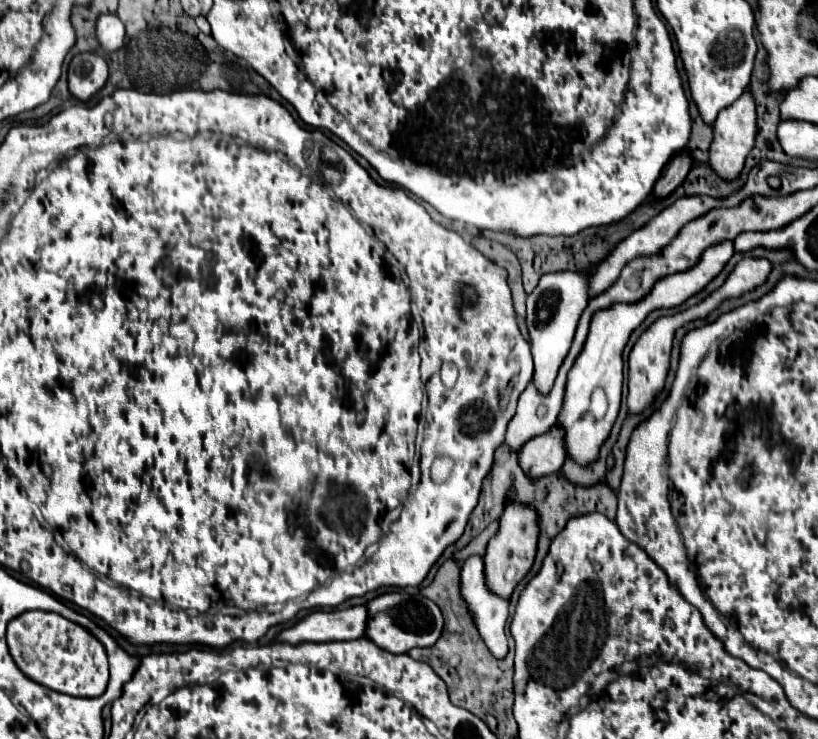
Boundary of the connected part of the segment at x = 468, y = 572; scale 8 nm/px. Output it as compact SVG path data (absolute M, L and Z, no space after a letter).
M470 556L464 566L462 566L462 574L460 574L460 596L472 616L472 622L478 630L478 634L482 636L484 644L488 646L488 650L492 652L494 658L504 658L508 654L508 642L506 642L506 618L508 618L508 600L496 598L486 586L484 586L484 562L480 556Z

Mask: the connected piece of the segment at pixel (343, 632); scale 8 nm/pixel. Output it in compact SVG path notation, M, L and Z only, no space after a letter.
M352 606L334 612L314 612L302 618L288 630L282 630L280 642L332 642L332 640L356 640L364 636L368 626L368 608Z

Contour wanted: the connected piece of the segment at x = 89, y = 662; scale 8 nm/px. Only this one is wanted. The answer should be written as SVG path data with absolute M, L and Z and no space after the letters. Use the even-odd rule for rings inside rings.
M24 612L14 618L8 624L8 648L26 676L56 692L92 698L92 690L98 692L98 682L109 677L104 646L86 628L54 612Z

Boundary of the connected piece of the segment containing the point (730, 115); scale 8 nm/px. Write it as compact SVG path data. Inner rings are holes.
M746 90L732 106L722 110L714 122L714 140L710 144L710 156L708 156L708 166L712 172L722 178L722 180L738 180L746 162L748 152L754 148L754 138L756 138L756 110L754 110L754 100L750 90Z

